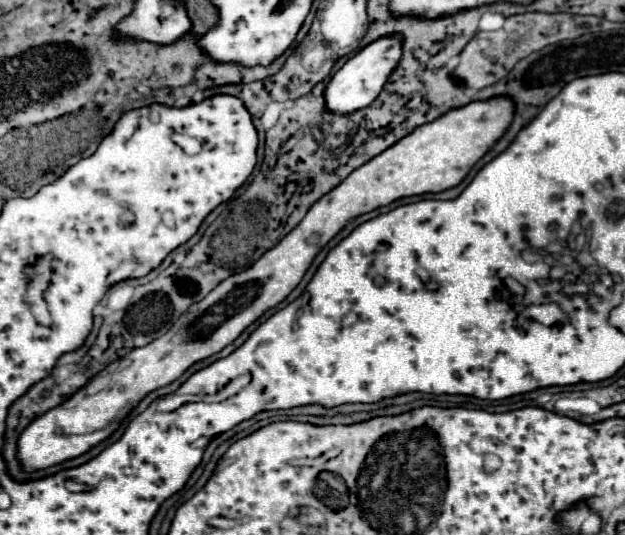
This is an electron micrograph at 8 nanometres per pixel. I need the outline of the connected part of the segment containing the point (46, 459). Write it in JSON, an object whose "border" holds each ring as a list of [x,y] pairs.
{"border":[[[493,97],[489,101],[473,101],[465,107],[451,109],[449,113],[441,115],[437,121],[431,121],[429,125],[417,127],[413,133],[403,137],[397,145],[389,147],[385,153],[381,153],[381,155],[373,157],[371,161],[367,161],[365,165],[361,165],[353,175],[349,175],[341,185],[337,185],[337,189],[333,189],[325,197],[321,197],[321,201],[317,201],[309,209],[309,213],[301,221],[301,225],[297,225],[297,229],[293,229],[293,233],[285,235],[259,261],[255,261],[249,269],[245,269],[241,273],[235,273],[233,277],[221,281],[221,285],[217,285],[217,289],[213,289],[205,299],[193,303],[173,323],[173,327],[169,329],[169,333],[165,333],[165,337],[159,337],[157,341],[151,341],[145,347],[133,349],[123,359],[111,363],[103,371],[103,375],[107,375],[107,373],[111,375],[111,383],[109,383],[107,389],[103,389],[95,395],[85,395],[85,393],[77,391],[63,405],[53,407],[47,413],[43,413],[41,417],[37,417],[37,421],[31,421],[25,427],[25,431],[21,433],[19,441],[17,441],[17,461],[19,461],[21,469],[27,471],[27,473],[33,473],[33,471],[39,471],[39,469],[59,465],[67,459],[73,459],[73,457],[79,457],[79,455],[87,453],[91,447],[95,447],[103,439],[109,438],[125,418],[125,405],[137,405],[147,393],[151,393],[159,387],[165,387],[171,381],[175,381],[177,377],[181,377],[183,371],[189,369],[193,363],[203,361],[203,359],[219,353],[225,345],[233,343],[251,323],[255,323],[261,315],[265,315],[275,305],[279,305],[299,285],[299,281],[303,279],[305,271],[309,269],[313,257],[347,225],[347,221],[351,221],[351,219],[355,219],[363,213],[369,213],[377,207],[389,205],[389,203],[393,203],[401,197],[423,195],[423,193],[439,193],[439,191],[445,191],[445,189],[451,189],[451,187],[459,185],[461,179],[469,173],[469,169],[507,131],[509,123],[513,119],[513,111],[515,111],[515,105],[507,97]]]}

